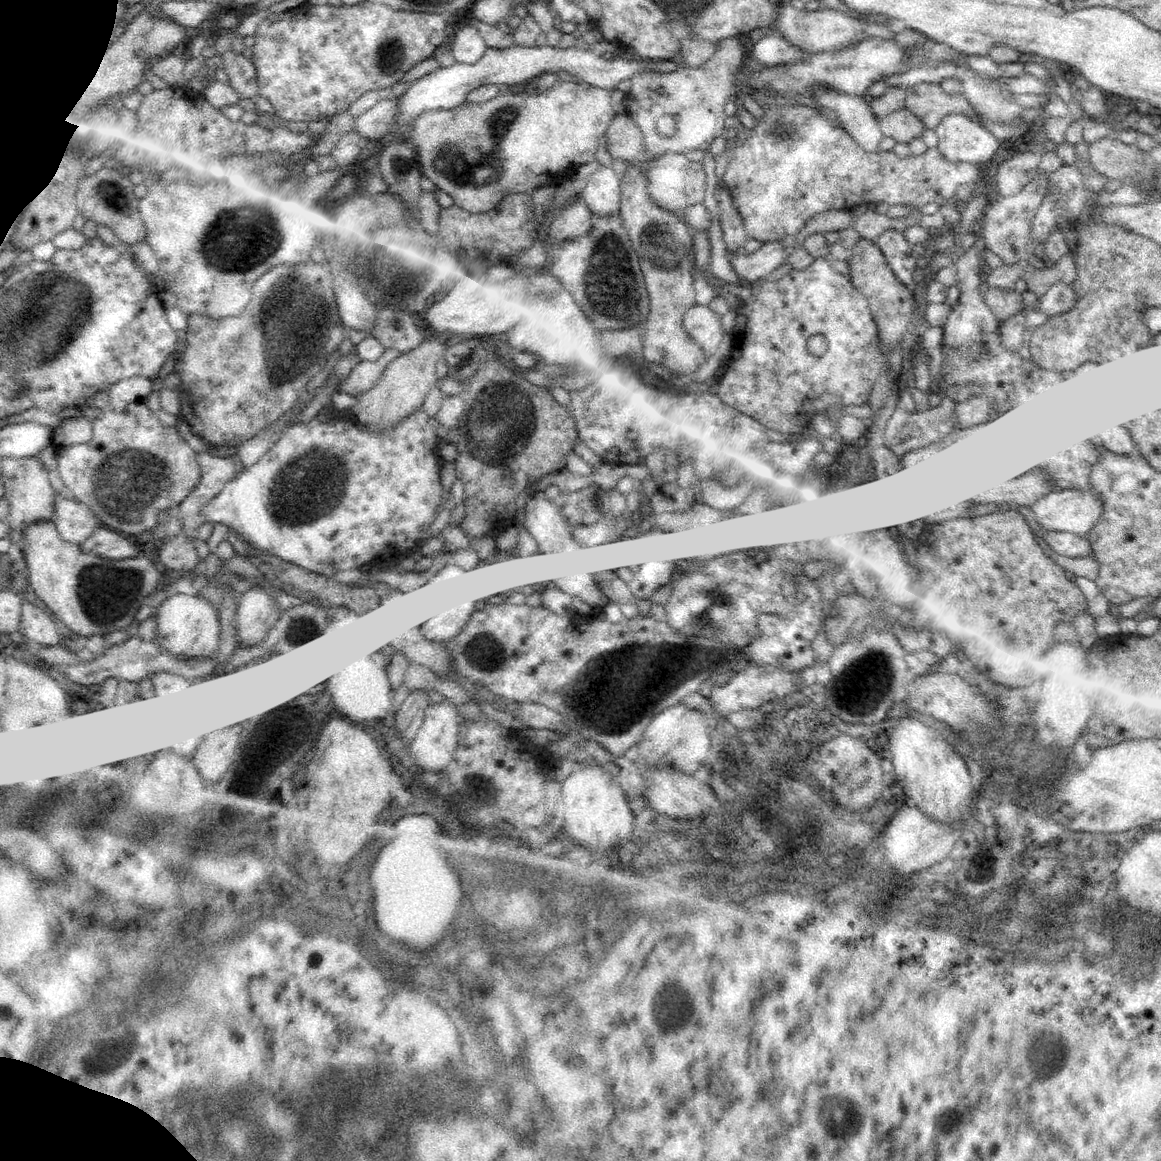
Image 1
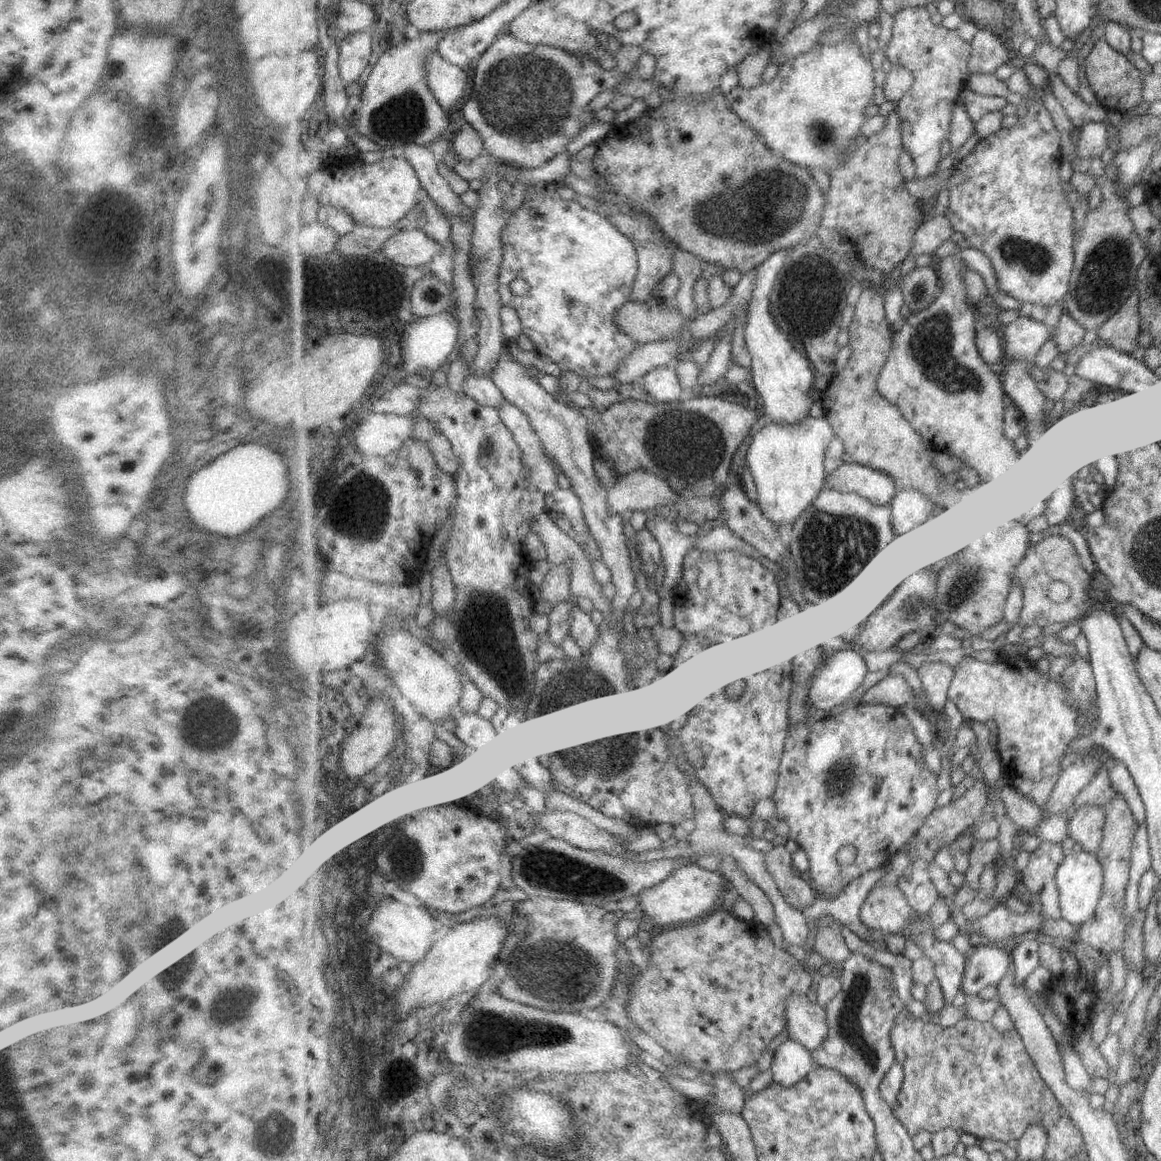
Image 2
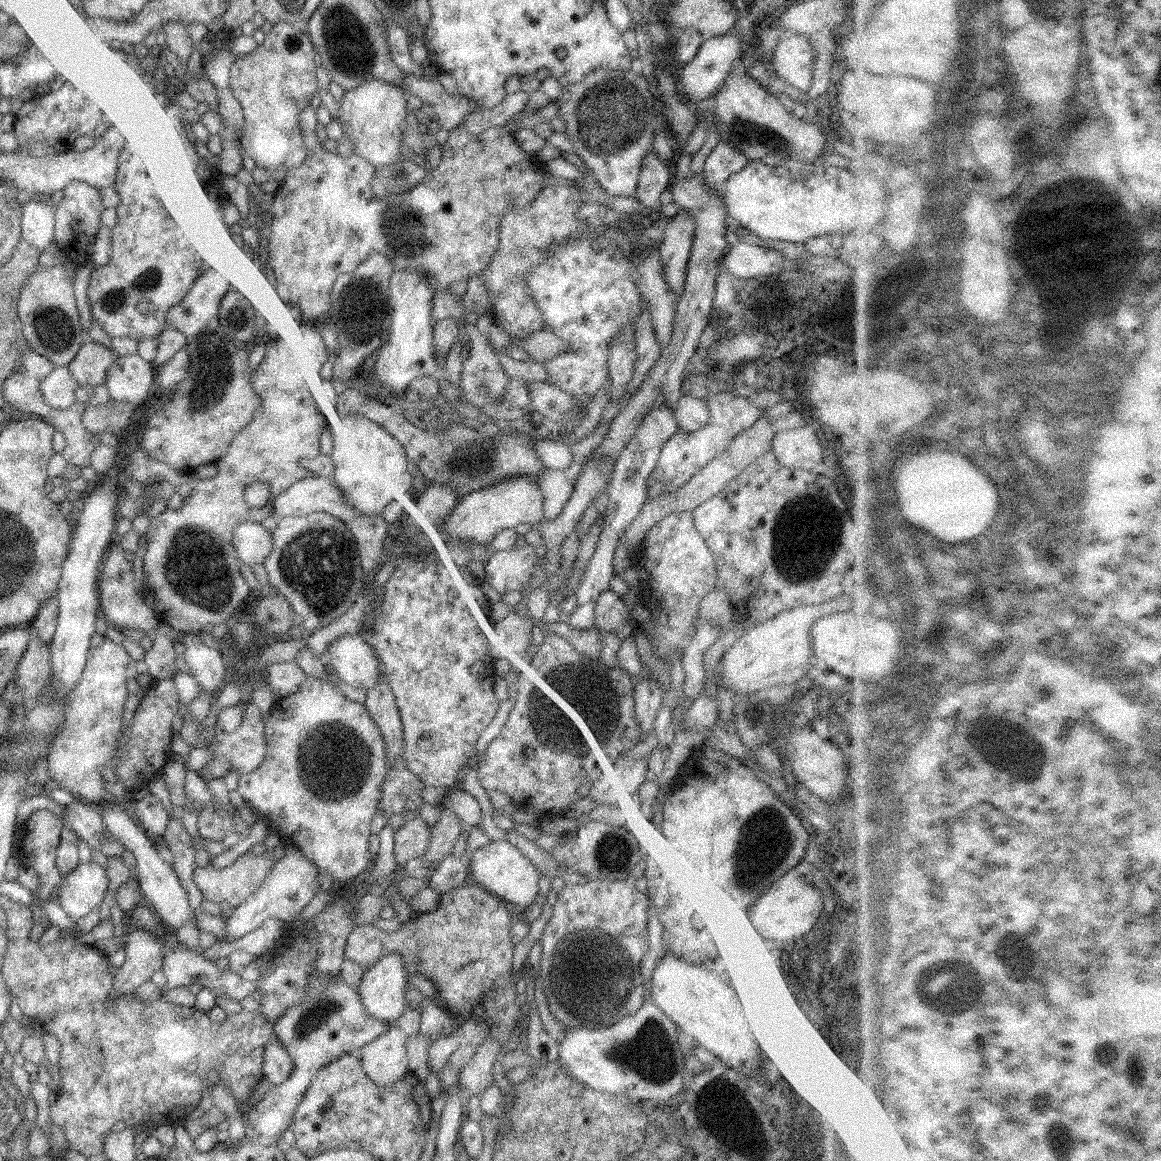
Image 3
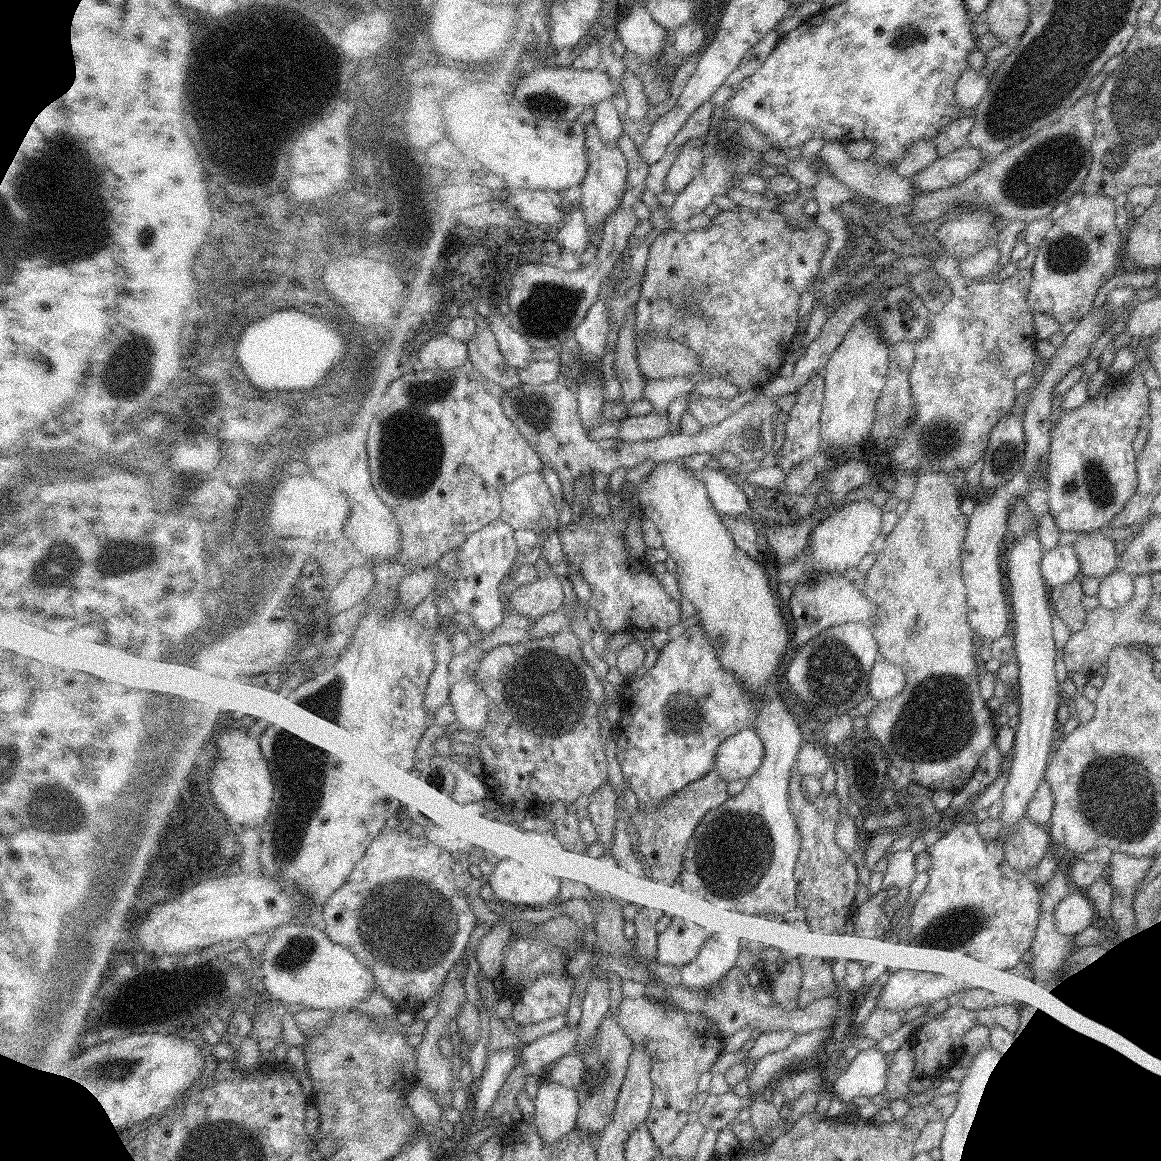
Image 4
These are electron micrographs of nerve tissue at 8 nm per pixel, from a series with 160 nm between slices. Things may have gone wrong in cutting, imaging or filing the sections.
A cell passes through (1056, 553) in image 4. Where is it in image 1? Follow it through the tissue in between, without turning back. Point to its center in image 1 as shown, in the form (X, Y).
(468, 44)

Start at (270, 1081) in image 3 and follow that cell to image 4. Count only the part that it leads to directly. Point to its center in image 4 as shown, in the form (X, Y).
(641, 1151)

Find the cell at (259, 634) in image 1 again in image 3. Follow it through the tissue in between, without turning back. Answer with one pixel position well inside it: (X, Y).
(744, 261)

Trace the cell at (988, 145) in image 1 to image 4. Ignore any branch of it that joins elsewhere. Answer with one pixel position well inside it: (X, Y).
(866, 1074)

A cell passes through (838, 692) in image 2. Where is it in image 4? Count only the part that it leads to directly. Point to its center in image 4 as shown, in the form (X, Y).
(741, 757)

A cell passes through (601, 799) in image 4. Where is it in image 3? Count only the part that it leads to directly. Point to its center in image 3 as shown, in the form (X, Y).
(445, 833)

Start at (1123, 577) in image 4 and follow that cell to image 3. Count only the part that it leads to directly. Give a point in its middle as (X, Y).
(57, 388)

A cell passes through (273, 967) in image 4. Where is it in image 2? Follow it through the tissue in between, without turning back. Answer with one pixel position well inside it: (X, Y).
(502, 1035)

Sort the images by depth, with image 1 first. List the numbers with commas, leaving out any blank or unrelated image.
1, 2, 3, 4

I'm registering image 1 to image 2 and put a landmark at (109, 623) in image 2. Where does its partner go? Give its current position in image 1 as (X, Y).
(531, 1081)

